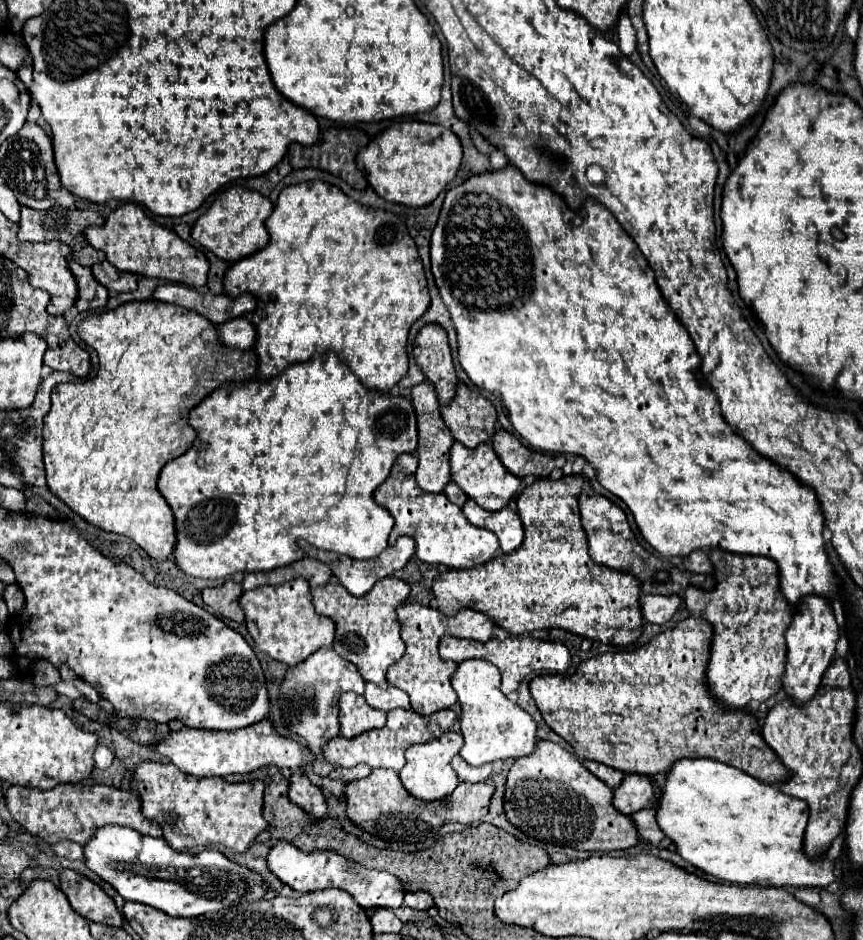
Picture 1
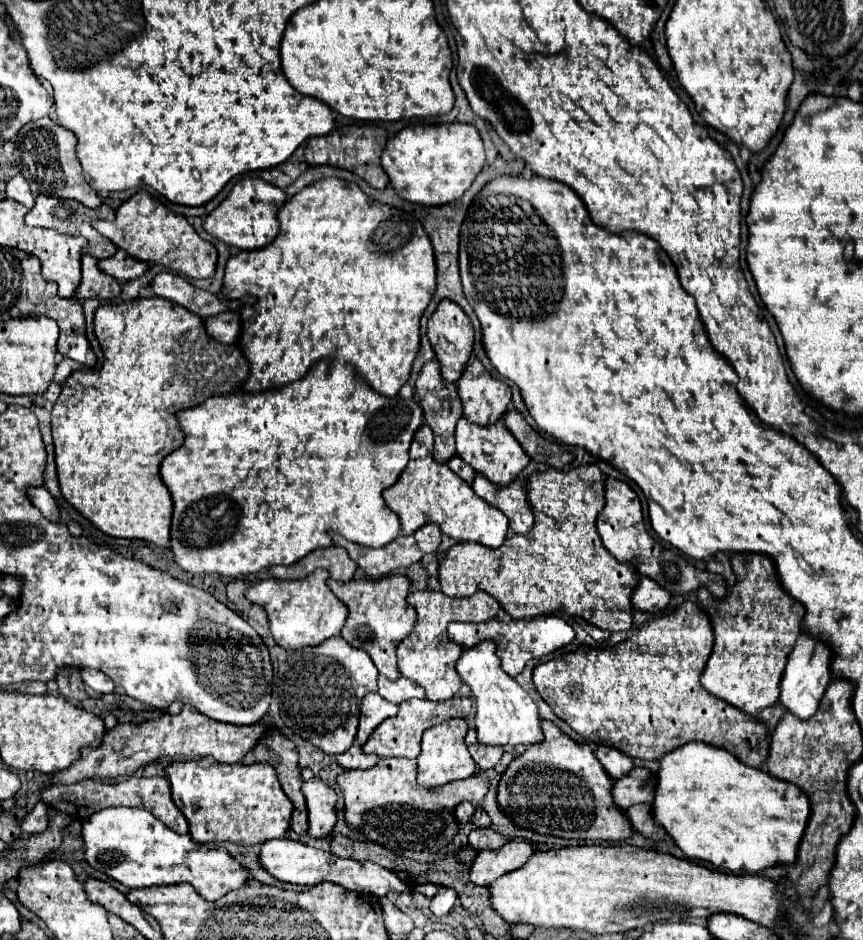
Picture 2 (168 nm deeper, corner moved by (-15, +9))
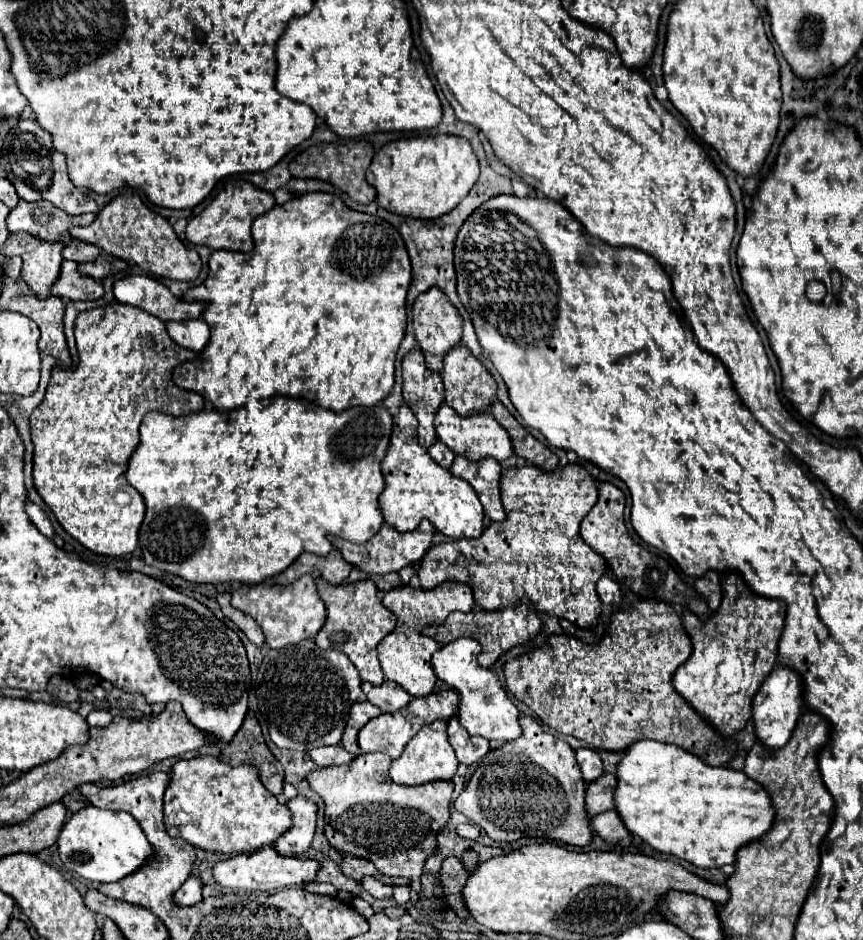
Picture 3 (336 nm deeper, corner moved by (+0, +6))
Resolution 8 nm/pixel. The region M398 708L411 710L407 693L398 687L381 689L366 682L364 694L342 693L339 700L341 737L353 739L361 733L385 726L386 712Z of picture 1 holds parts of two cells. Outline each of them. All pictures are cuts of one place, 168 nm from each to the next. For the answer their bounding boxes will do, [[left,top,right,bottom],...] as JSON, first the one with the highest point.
[[364,682,411,712],[339,692,386,739]]

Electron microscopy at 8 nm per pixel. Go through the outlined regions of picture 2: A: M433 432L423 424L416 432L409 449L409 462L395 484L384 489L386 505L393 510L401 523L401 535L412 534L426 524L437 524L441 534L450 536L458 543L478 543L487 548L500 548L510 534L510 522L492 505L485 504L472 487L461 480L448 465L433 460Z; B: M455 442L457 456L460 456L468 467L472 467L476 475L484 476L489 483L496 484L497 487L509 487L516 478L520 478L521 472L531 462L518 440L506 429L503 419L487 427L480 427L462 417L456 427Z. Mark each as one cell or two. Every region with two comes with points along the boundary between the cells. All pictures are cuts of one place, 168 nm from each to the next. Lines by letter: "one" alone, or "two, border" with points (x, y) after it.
A: one
B: one

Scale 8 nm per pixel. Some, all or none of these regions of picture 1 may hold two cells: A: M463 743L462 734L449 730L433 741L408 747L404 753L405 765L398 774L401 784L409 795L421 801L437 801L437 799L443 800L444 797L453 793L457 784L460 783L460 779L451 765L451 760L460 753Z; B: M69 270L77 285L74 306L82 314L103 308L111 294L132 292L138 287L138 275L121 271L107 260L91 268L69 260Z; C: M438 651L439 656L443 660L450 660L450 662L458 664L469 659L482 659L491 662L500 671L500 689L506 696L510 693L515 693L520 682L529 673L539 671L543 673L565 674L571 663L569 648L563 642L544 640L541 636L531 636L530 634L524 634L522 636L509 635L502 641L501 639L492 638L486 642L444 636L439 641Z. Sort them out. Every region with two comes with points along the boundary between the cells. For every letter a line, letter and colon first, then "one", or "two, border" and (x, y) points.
A: one
B: two, border (91, 268), (92, 276), (111, 293)
C: one

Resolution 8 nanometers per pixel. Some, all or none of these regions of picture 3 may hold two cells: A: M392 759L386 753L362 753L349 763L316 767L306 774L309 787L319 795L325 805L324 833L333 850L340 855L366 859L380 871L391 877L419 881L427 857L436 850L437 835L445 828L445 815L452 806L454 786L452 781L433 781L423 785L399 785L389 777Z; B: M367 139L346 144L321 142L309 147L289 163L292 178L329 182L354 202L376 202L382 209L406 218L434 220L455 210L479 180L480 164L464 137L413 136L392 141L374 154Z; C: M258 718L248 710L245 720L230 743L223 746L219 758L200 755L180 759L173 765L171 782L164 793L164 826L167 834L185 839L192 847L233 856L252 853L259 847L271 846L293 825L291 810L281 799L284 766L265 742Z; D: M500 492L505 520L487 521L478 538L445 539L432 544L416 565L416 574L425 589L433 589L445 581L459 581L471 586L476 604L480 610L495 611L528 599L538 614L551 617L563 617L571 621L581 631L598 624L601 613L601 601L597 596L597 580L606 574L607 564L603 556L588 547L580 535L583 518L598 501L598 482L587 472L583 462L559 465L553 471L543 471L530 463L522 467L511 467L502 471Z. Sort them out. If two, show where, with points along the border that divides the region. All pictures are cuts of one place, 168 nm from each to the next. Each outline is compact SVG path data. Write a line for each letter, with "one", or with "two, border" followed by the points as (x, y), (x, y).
A: one
B: two, border (374, 154), (364, 173), (364, 178), (375, 191), (375, 200)
C: two, border (219, 758), (228, 764), (252, 764), (259, 771), (260, 782), (269, 791), (280, 797)
D: one

